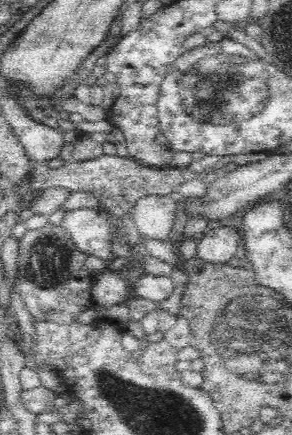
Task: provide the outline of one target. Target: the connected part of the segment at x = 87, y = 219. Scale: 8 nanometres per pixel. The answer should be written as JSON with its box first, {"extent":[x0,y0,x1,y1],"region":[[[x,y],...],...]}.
{"extent":[61,210,115,264],"region":[[[99,210],[67,211],[61,224],[71,234],[78,249],[87,256],[96,256],[107,264],[115,259],[111,247],[110,222],[100,215]]]}

